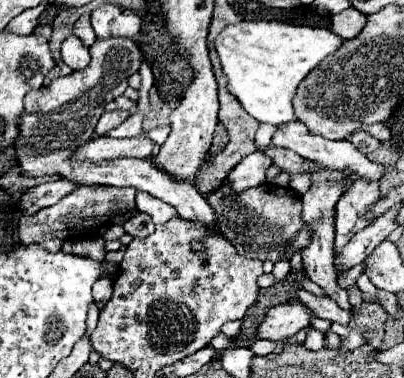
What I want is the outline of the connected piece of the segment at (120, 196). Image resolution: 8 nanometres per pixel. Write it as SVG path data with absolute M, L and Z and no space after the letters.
M79 186L75 188L75 192L67 194L63 200L59 200L57 204L49 206L49 208L43 208L39 210L35 216L29 216L29 214L23 214L21 220L19 220L19 240L21 244L39 244L39 246L45 246L47 250L59 250L63 246L63 240L57 240L53 238L53 232L55 230L71 230L75 224L83 222L85 218L95 218L95 216L101 216L103 218L109 218L109 212L111 210L117 210L121 206L125 208L133 208L133 202L135 202L135 194L137 190L135 188L113 188L113 186Z

